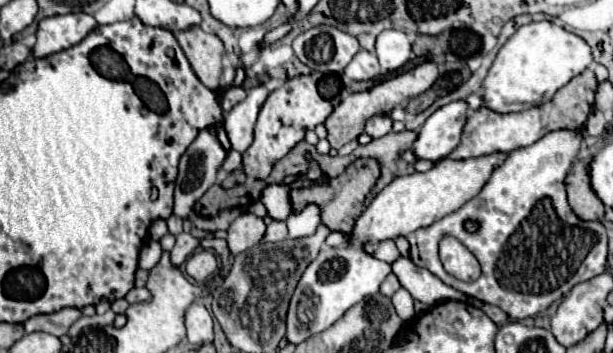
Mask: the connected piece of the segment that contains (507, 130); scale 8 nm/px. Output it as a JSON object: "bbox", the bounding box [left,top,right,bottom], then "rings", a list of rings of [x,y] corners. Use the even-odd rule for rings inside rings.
{"bbox":[449,69,597,159],"rings":[[[585,69],[581,75],[577,75],[577,79],[571,79],[565,87],[561,87],[561,91],[557,91],[557,95],[553,95],[551,101],[525,109],[525,111],[517,111],[517,113],[495,113],[489,107],[479,107],[477,111],[473,111],[465,123],[463,135],[461,135],[461,143],[449,153],[451,159],[467,159],[467,157],[481,157],[481,155],[491,155],[497,151],[505,151],[511,153],[513,149],[519,147],[527,147],[529,143],[535,143],[537,139],[541,139],[541,135],[555,131],[555,129],[581,129],[583,123],[587,121],[587,115],[593,111],[593,95],[597,89],[597,77],[593,71]]]}

